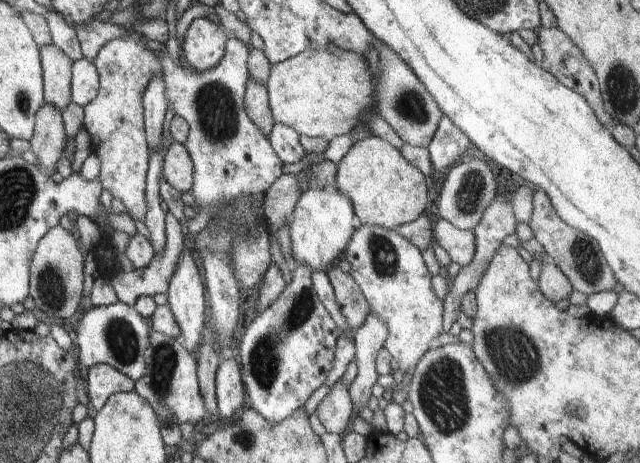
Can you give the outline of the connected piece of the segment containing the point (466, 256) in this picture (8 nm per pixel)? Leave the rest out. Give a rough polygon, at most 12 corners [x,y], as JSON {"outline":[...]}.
{"outline":[[446,220],[434,230],[437,243],[463,268],[476,249],[473,231]]}

